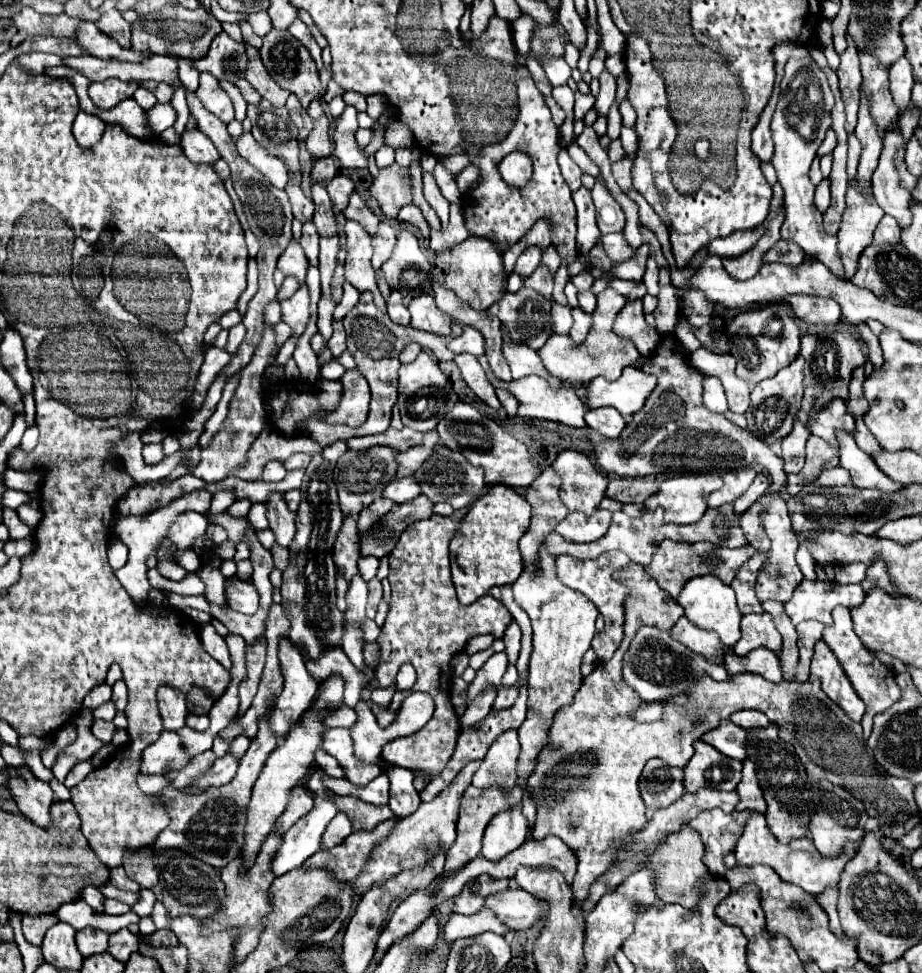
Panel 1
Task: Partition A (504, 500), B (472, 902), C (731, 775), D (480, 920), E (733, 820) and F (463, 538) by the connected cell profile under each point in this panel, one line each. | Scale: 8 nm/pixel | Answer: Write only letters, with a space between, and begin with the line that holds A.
A F
B
C
D
E

